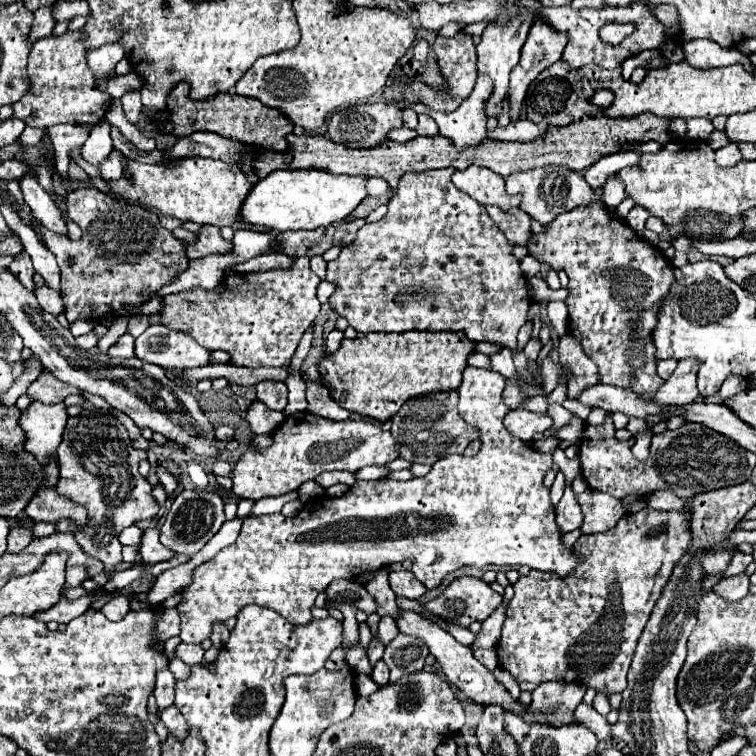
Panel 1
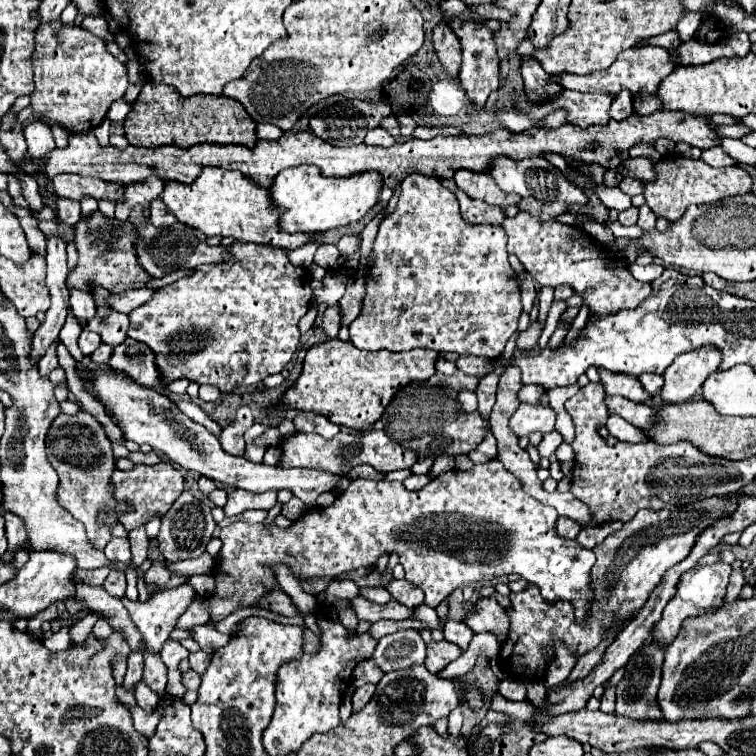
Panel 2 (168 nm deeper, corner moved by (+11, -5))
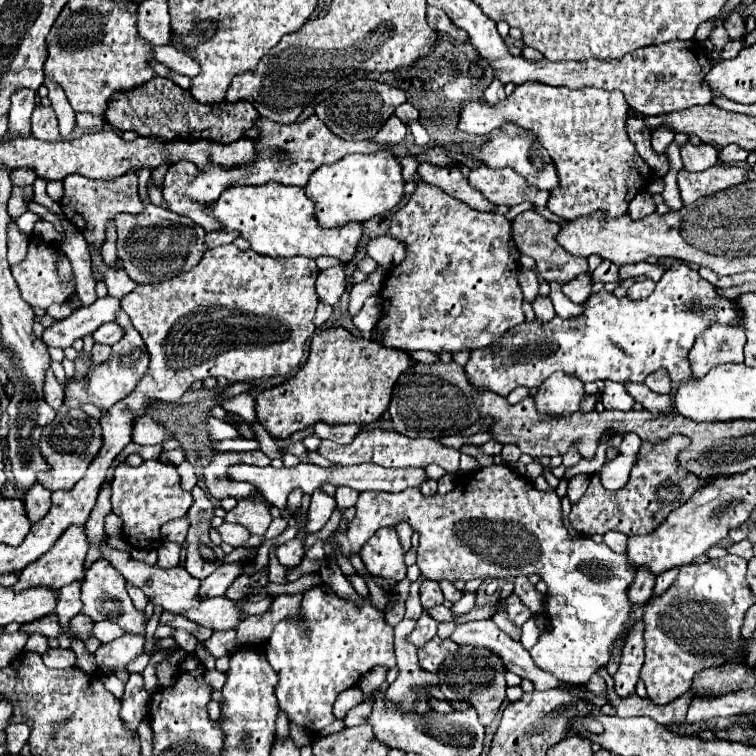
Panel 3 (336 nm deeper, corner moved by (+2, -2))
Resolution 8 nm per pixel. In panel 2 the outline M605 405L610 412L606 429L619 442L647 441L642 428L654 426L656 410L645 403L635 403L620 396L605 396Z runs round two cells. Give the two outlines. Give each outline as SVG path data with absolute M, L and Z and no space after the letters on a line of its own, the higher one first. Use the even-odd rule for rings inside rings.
M605 396L605 405L610 414L620 415L638 429L654 426L656 410L645 403L635 403L620 396Z
M610 414L608 415L608 421L606 421L606 429L608 429L609 435L615 437L619 442L624 441L647 441L642 430L627 423L625 419L620 415Z

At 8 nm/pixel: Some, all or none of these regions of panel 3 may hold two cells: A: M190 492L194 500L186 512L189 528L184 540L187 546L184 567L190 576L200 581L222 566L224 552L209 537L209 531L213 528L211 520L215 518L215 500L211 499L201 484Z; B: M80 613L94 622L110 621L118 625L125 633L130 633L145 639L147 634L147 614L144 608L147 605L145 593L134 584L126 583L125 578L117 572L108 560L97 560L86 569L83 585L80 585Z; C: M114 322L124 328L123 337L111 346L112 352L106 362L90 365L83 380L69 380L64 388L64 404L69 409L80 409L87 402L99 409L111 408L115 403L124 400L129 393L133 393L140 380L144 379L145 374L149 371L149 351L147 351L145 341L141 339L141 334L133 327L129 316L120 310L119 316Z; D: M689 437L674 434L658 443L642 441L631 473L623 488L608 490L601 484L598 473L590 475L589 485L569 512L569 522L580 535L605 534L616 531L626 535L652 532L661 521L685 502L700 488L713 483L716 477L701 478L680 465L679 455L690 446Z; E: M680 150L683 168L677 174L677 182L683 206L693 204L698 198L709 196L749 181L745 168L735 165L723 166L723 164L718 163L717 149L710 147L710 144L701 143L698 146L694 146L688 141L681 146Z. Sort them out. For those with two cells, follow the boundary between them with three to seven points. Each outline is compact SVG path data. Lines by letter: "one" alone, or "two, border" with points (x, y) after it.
A: one
B: two, border (126, 583), (125, 590), (129, 598), (138, 608), (143, 610)
C: one
D: one
E: two, border (717, 163), (715, 162), (702, 170), (683, 168)

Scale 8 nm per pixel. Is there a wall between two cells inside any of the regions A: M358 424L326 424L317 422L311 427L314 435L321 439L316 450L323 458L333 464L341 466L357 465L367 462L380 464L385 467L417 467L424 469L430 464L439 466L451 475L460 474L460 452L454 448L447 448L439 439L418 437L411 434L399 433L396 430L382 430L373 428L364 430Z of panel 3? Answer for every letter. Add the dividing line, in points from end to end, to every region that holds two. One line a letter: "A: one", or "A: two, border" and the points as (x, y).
A: two, border (362, 430), (348, 443), (344, 444), (332, 439), (321, 439)

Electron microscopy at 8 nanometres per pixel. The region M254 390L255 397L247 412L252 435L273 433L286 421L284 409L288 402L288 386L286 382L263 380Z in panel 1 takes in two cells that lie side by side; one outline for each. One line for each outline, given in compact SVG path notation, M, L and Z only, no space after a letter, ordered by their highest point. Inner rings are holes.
M263 380L255 385L255 399L261 400L273 410L284 410L288 402L288 386L286 382Z
M253 398L248 408L247 420L252 435L269 434L275 432L279 425L286 421L286 415L284 410L273 410L261 400Z

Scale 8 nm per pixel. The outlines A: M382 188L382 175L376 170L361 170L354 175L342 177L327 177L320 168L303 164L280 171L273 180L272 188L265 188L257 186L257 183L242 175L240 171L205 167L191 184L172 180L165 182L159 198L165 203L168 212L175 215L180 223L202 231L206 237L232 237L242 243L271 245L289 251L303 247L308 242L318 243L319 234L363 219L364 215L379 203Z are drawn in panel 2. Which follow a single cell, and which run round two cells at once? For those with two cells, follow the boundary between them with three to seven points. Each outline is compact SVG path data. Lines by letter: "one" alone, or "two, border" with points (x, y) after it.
A: two, border (269, 188), (270, 200), (281, 209), (279, 226), (282, 230), (317, 235)

